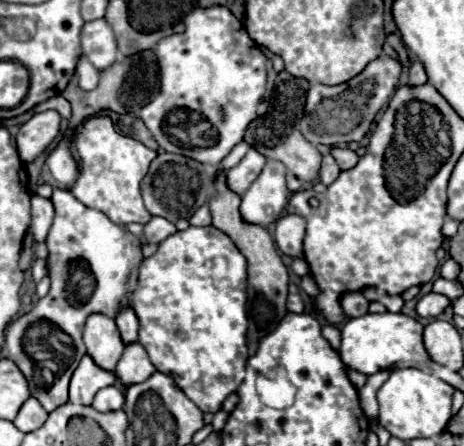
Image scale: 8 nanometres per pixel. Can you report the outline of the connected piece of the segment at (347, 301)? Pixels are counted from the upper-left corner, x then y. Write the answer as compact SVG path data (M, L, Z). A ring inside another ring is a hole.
M358 291L358 293L346 293L344 299L340 301L346 317L360 317L368 313L368 299Z

